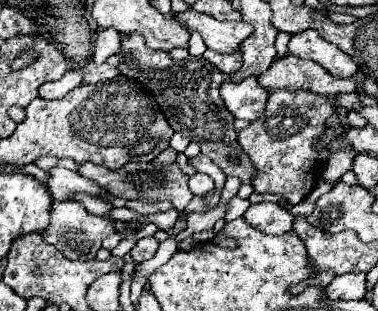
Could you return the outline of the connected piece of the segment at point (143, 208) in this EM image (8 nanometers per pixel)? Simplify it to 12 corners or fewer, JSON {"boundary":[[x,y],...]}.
{"boundary":[[126,201],[126,209],[140,215],[174,209],[169,201]]}

